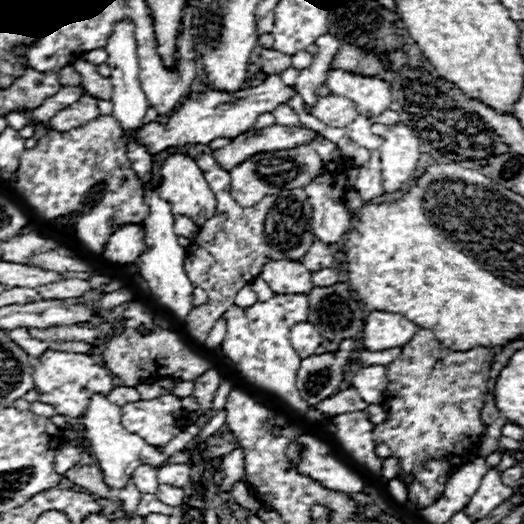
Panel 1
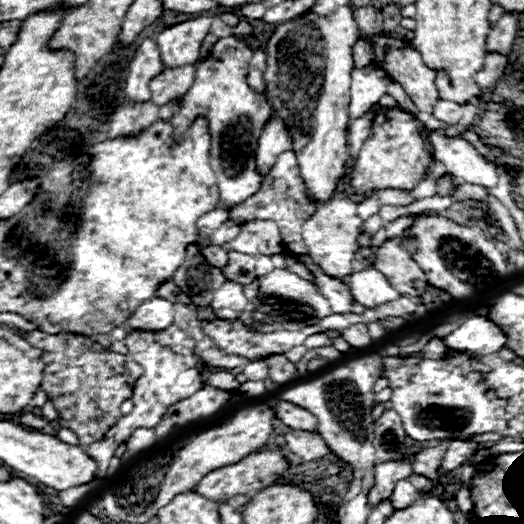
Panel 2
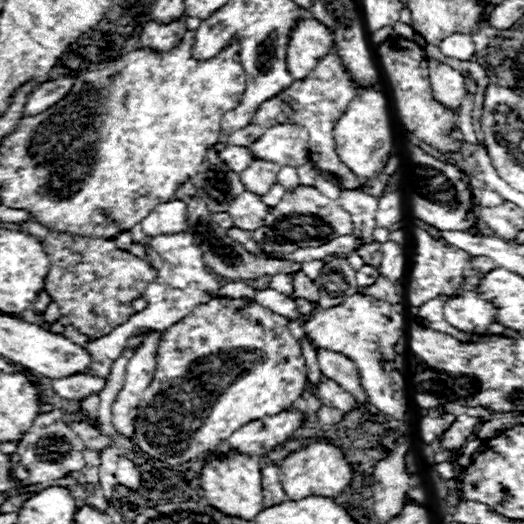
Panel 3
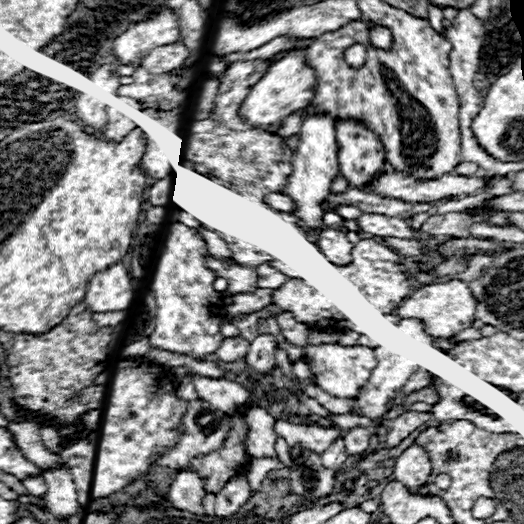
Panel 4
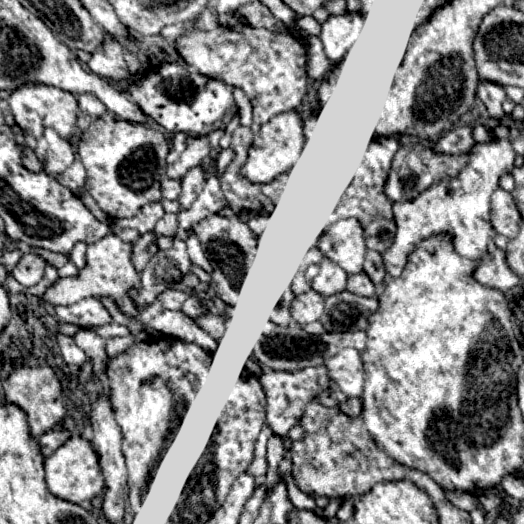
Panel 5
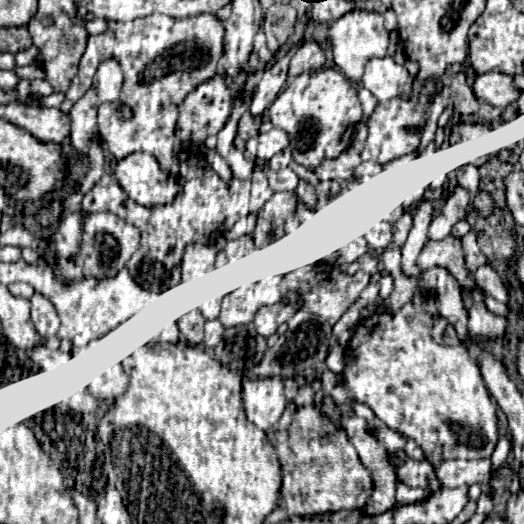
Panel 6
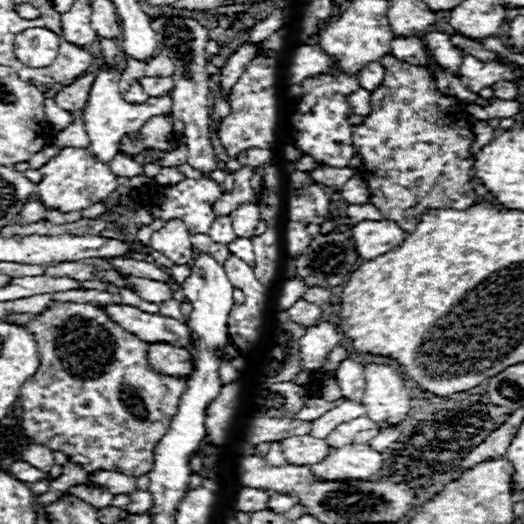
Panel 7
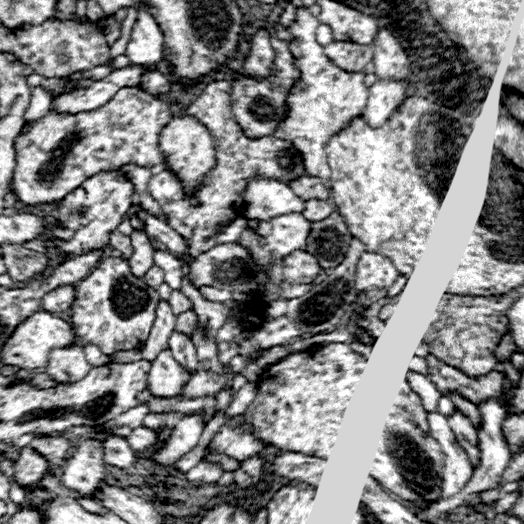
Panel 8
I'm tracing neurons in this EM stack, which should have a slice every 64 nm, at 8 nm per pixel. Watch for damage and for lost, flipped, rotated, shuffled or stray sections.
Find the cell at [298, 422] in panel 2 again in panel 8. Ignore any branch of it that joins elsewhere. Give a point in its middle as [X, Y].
[187, 435]

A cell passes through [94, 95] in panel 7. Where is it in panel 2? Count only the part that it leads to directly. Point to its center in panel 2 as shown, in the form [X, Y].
[477, 336]

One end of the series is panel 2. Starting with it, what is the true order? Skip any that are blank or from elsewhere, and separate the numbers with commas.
2, 3, 5, 8, 6, 4, 1, 7

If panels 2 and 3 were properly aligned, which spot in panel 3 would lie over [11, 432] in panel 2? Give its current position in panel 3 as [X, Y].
[10, 326]

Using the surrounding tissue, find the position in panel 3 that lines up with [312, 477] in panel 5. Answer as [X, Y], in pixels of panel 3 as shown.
[92, 317]

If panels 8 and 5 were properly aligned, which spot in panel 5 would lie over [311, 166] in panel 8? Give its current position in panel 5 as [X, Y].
[392, 257]

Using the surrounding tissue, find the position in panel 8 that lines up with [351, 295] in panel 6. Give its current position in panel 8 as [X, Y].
[259, 347]

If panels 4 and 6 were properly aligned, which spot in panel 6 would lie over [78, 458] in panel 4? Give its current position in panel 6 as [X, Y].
[444, 450]

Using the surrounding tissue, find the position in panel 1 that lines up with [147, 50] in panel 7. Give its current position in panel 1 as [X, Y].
[160, 515]

